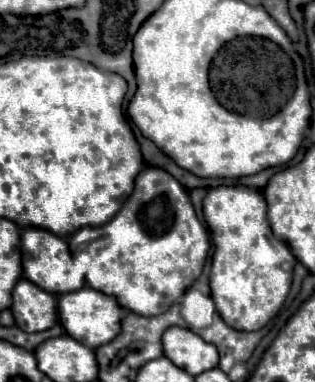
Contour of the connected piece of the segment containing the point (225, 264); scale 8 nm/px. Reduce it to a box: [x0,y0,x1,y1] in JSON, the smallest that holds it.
[203,186,295,332]

